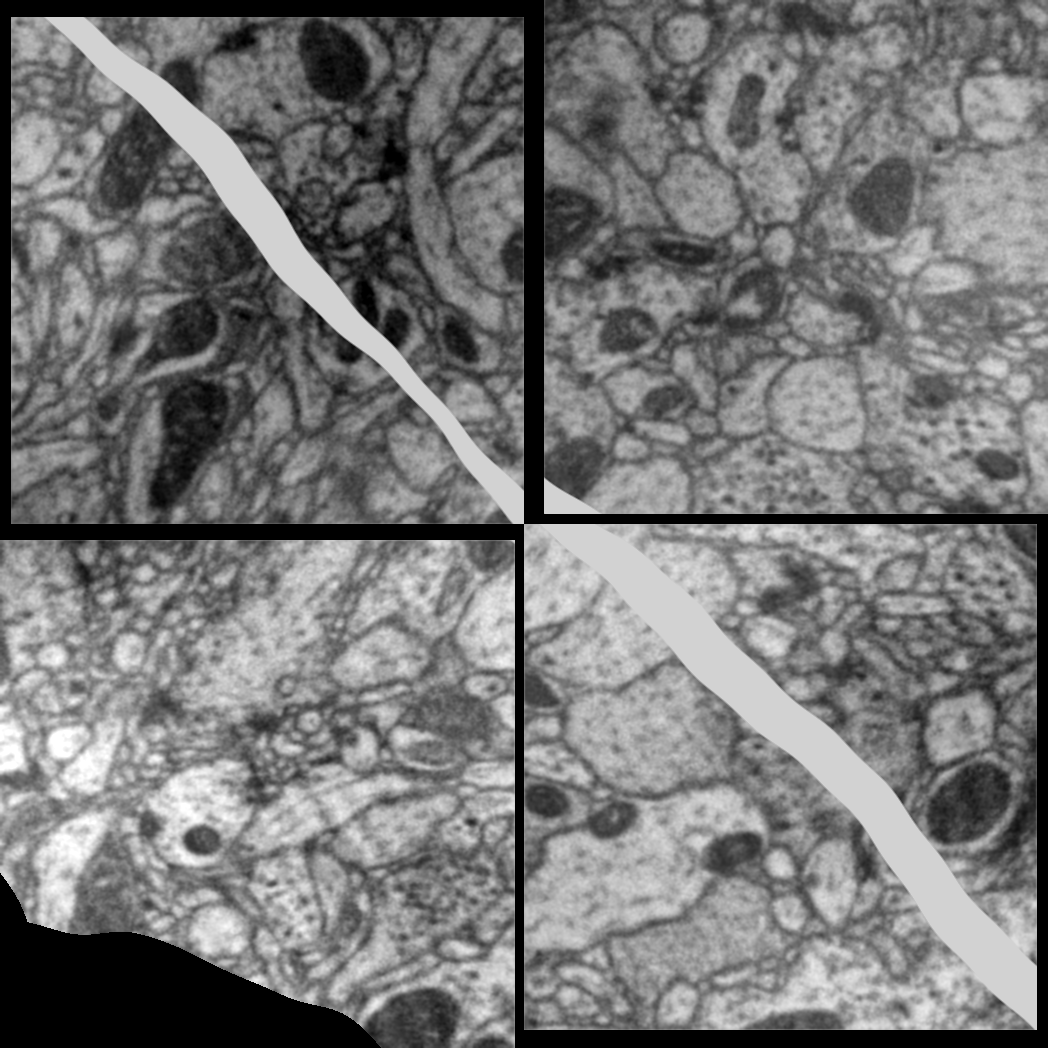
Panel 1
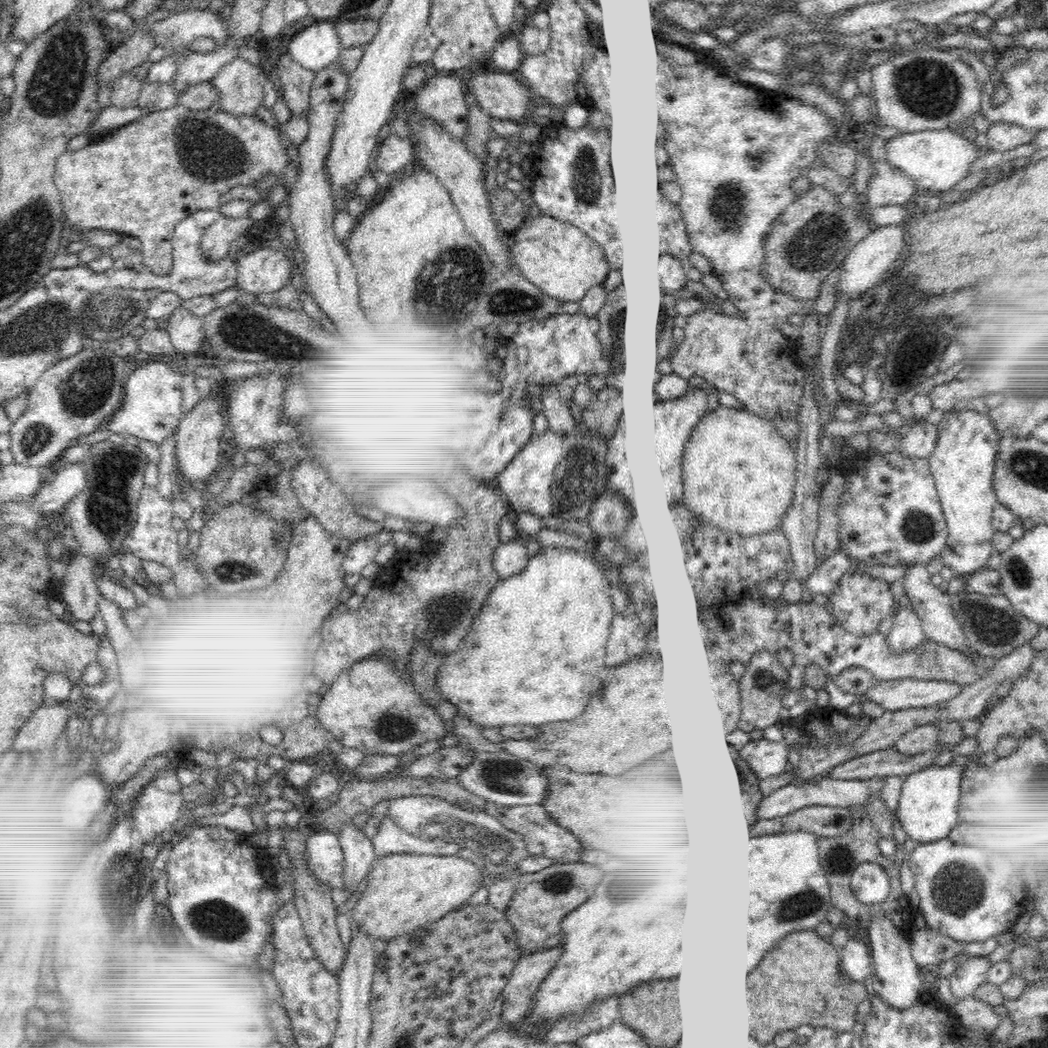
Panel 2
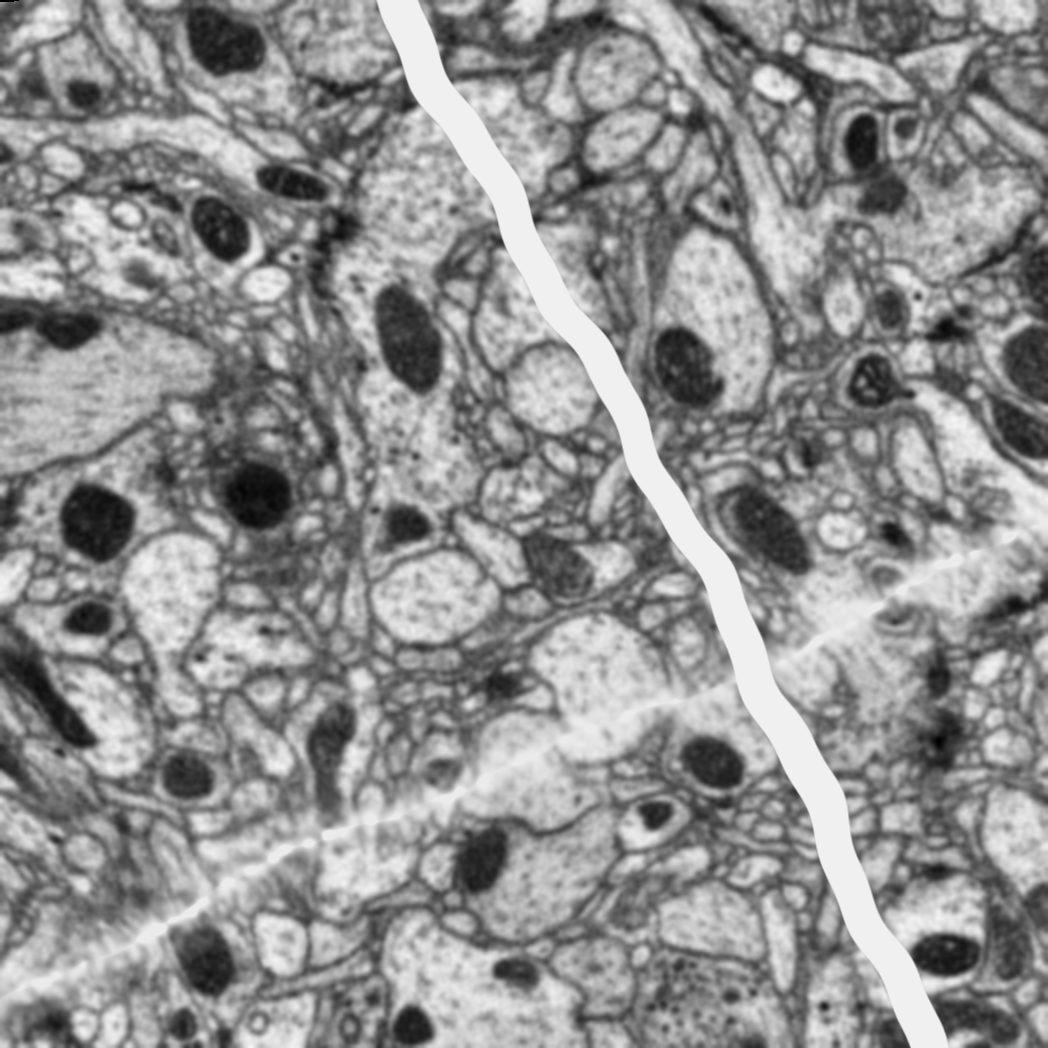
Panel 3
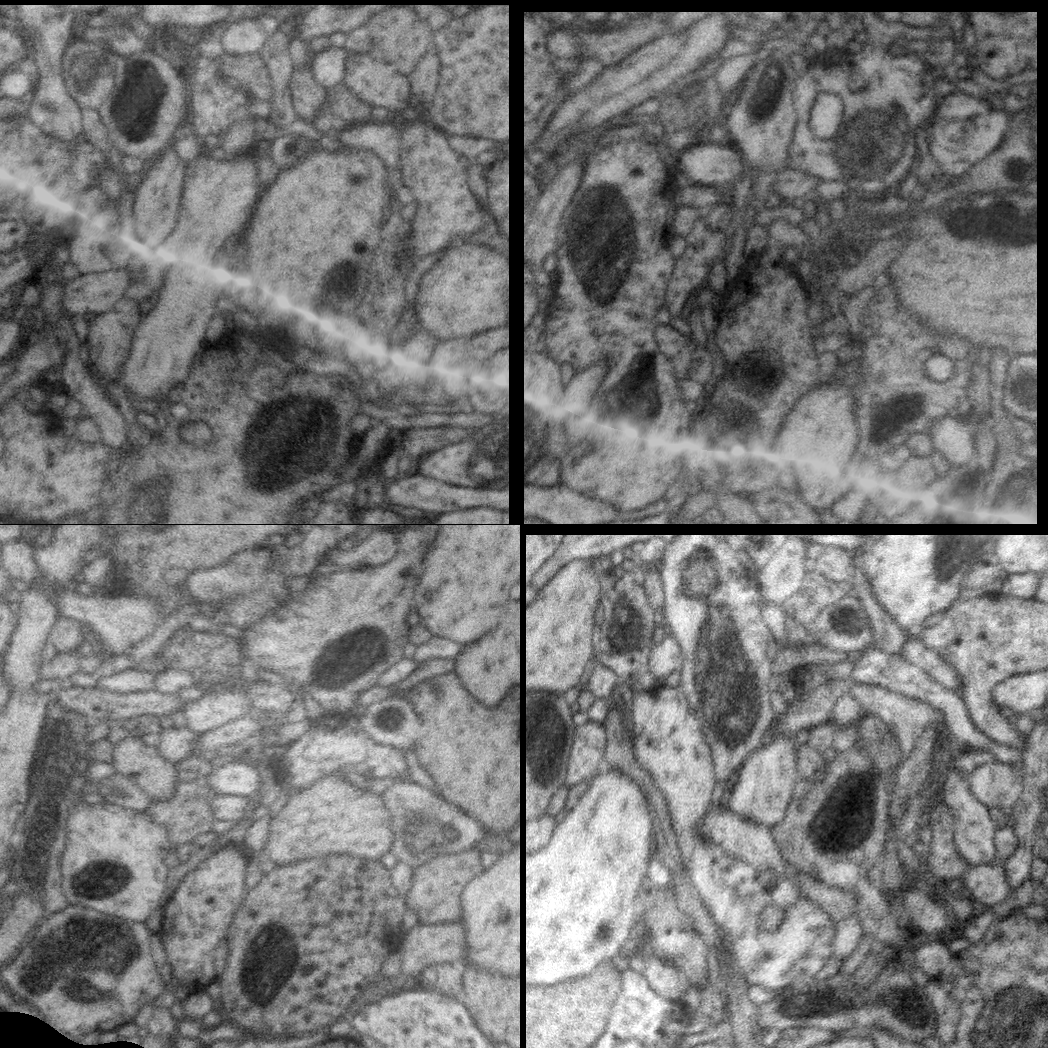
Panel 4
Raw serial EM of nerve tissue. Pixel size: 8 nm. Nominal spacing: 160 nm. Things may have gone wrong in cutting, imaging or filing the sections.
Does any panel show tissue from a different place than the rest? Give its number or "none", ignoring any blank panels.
none

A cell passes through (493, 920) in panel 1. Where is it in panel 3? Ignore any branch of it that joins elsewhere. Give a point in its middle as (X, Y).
(611, 1045)

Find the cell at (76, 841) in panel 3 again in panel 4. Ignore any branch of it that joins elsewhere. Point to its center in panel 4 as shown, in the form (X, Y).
(915, 652)

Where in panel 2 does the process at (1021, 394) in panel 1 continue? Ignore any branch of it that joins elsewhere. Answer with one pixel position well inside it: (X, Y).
(919, 443)

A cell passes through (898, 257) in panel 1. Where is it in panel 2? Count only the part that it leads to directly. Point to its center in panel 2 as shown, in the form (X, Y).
(870, 259)

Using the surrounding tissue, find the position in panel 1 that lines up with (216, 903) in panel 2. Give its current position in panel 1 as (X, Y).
(209, 826)

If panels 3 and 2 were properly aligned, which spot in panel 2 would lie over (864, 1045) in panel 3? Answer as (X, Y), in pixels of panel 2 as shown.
(284, 998)

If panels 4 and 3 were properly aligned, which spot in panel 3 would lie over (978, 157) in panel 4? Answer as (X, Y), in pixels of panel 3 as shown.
(27, 286)

